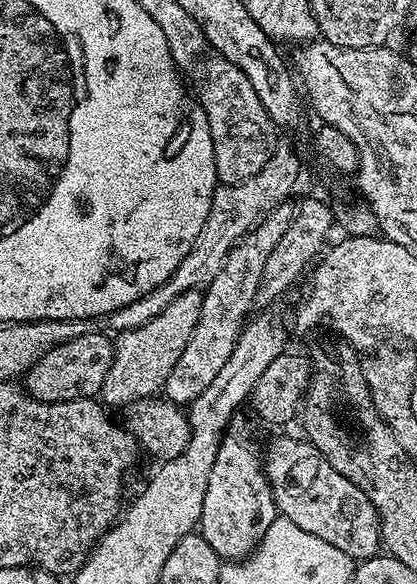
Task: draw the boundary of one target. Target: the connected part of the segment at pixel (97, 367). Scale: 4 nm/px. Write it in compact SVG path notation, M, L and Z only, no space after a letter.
M87 329L79 337L63 345L55 345L55 349L48 351L32 369L25 372L23 376L25 390L39 401L48 403L94 398L100 392L107 377L107 369L111 369L113 360L114 340L108 334L105 335Z

